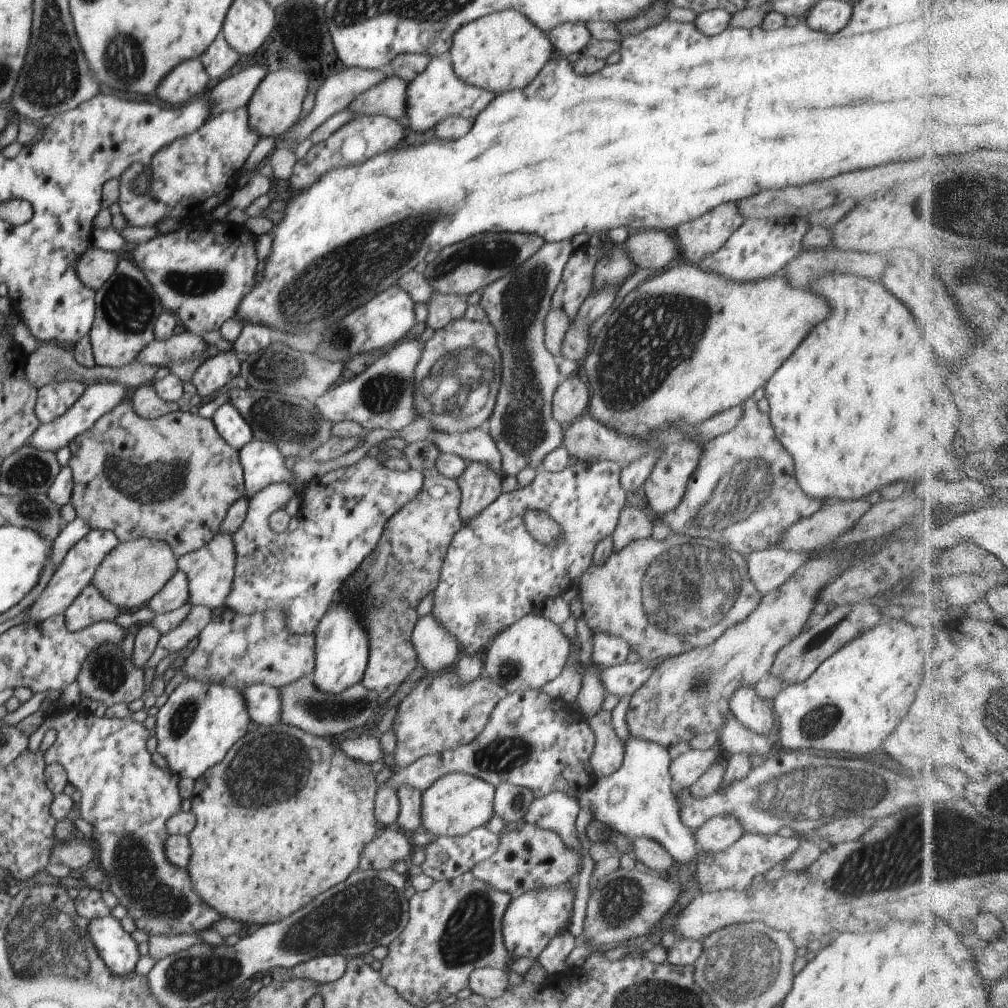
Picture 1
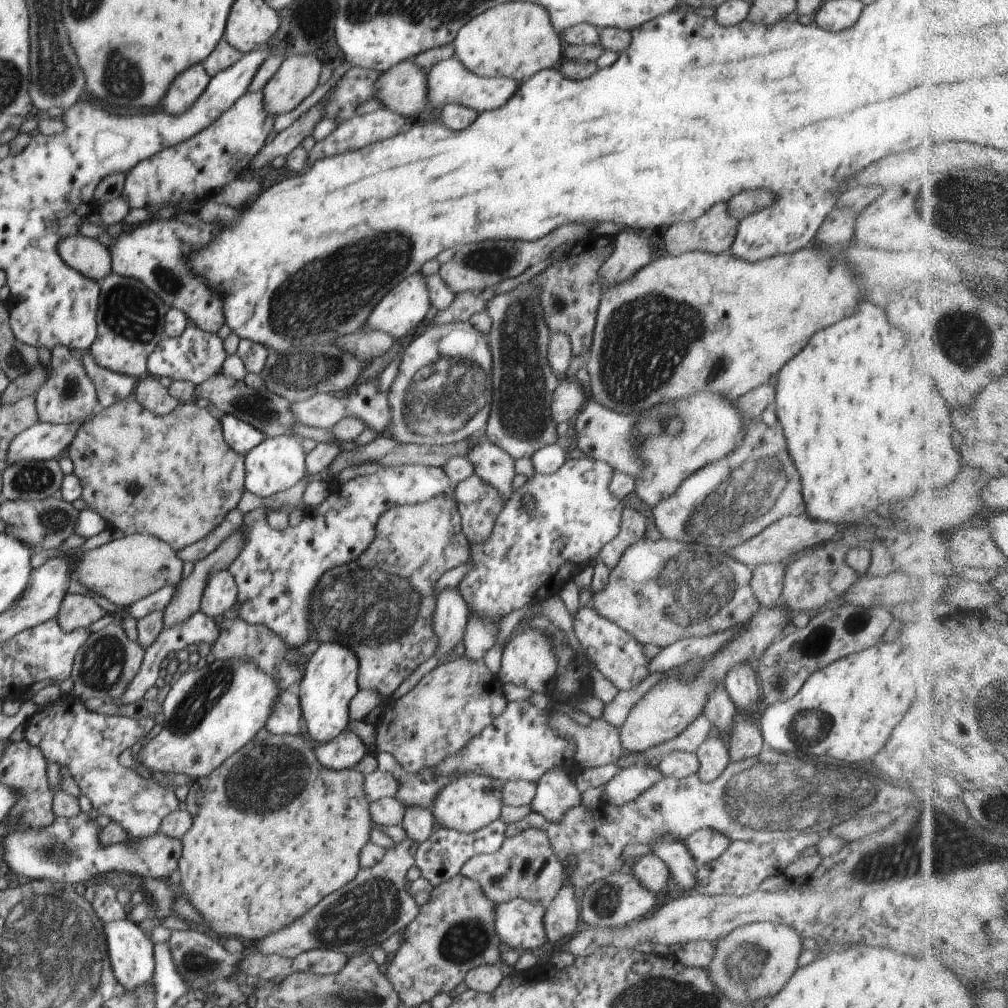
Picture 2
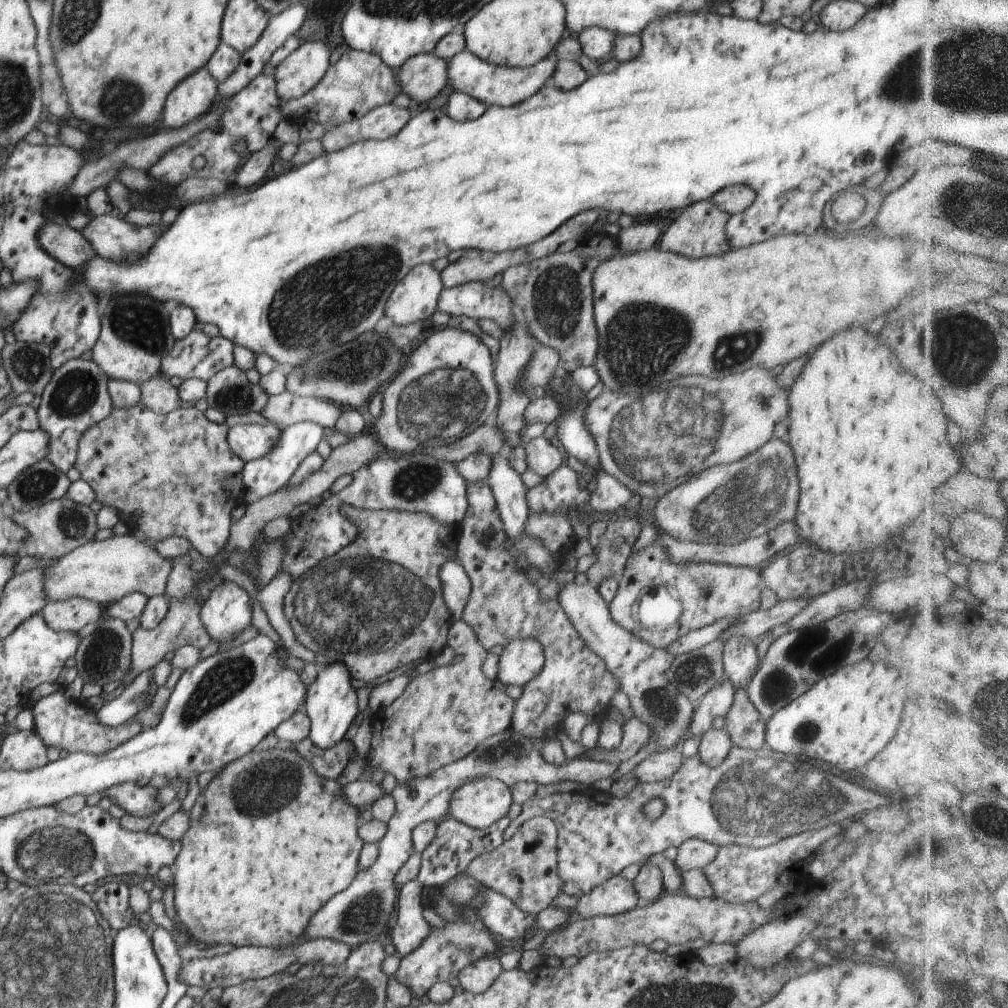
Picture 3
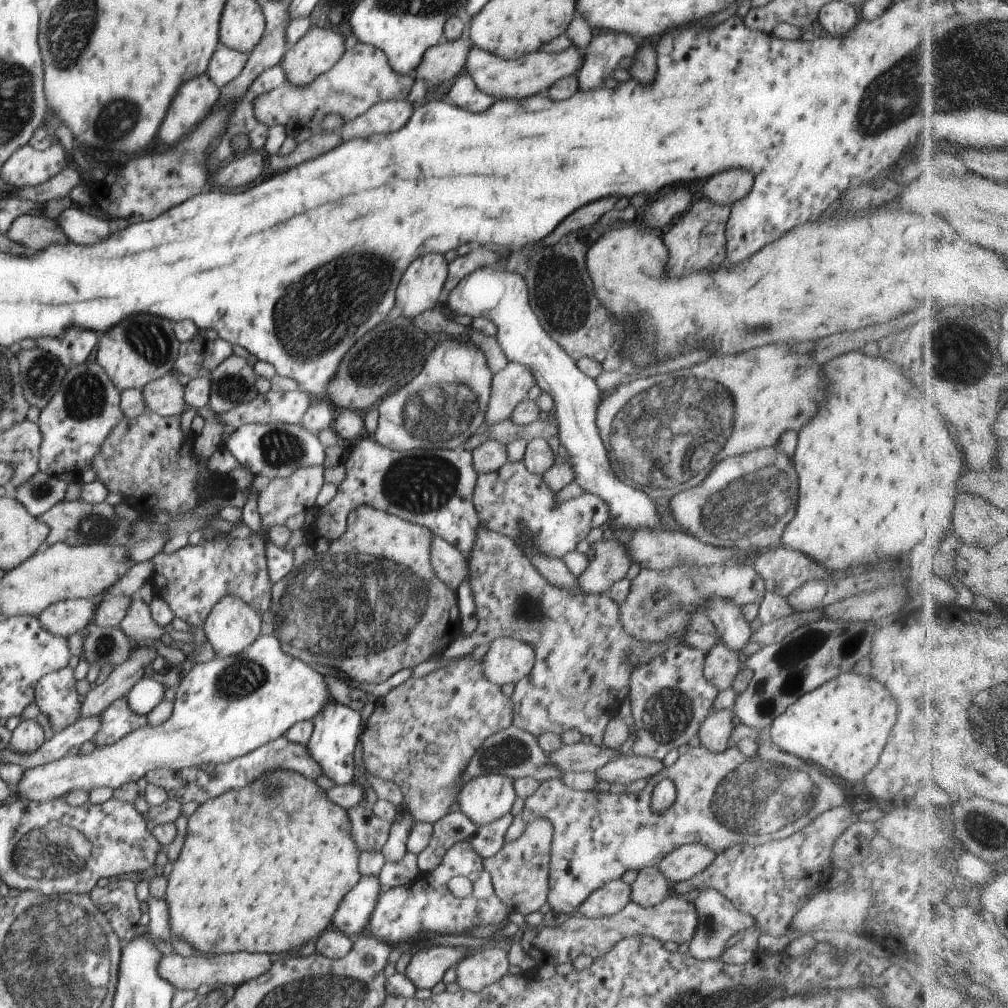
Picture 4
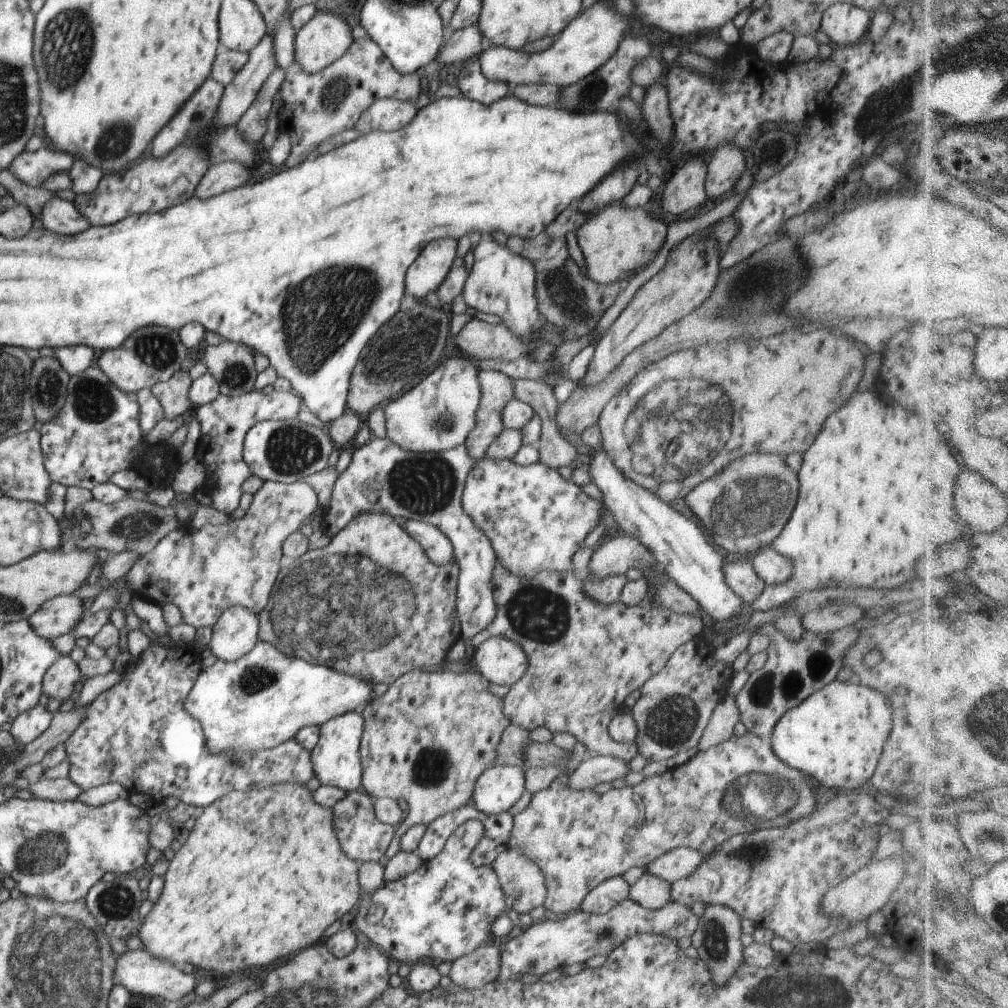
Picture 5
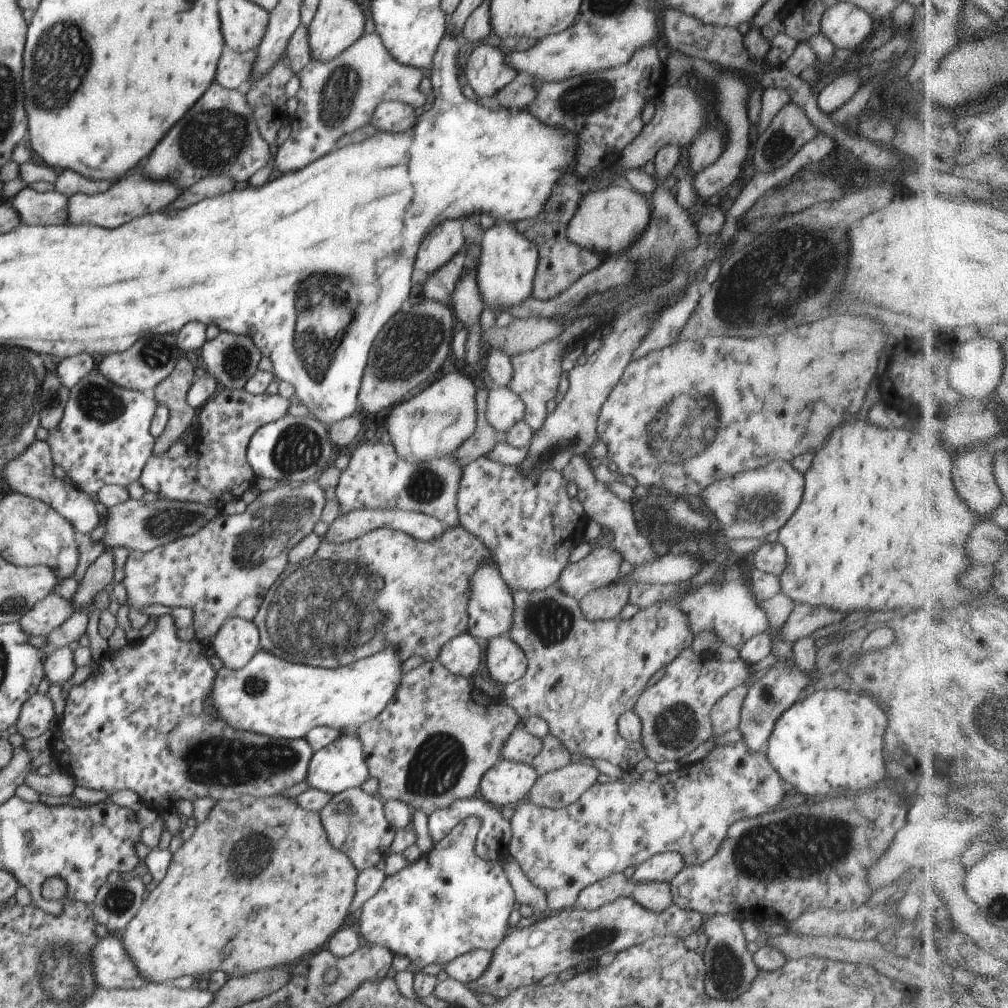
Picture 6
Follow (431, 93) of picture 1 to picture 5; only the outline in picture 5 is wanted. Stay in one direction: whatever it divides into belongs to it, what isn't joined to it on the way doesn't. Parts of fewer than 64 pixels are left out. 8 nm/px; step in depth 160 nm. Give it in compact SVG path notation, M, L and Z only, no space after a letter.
M596 1L596 3L579 15L556 36L553 46L539 53L527 53L524 50L517 51L506 48L490 46L486 50L481 50L477 59L480 63L482 74L491 81L500 81L506 83L510 88L516 88L520 85L531 84L551 84L559 87L567 87L593 72L600 71L606 66L609 58L617 51L621 38L628 30L628 22L616 12L610 9L610 6Z

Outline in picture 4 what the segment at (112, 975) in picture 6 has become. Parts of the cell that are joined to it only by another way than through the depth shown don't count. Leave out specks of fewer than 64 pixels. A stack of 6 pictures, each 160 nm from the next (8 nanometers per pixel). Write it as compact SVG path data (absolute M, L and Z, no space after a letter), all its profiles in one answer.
M175 952L162 955L158 962L158 976L170 982L173 988L178 991L194 990L206 984L208 986L234 986L255 980L258 976L266 974L271 968L273 957L266 953L248 954L248 952L238 952L225 955L211 955L204 958L204 954L196 954L190 958L184 958Z

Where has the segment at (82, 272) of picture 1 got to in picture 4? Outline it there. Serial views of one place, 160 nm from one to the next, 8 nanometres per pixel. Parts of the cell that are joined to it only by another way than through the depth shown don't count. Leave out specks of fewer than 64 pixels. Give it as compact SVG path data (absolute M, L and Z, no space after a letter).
M24 214L12 222L6 235L10 240L22 243L28 250L42 250L50 244L68 244L69 240L54 219Z

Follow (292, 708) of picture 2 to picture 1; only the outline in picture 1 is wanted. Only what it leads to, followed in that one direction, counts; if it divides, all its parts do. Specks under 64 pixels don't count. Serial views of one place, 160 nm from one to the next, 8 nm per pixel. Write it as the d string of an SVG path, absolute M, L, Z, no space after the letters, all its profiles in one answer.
M254 684L242 689L242 696L246 698L246 708L250 712L250 719L258 724L280 723L280 690L264 684Z

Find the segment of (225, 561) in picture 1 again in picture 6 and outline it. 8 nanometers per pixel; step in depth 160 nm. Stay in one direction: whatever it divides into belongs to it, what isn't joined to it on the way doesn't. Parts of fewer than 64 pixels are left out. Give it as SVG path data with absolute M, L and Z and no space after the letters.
M230 618L222 624L212 644L226 668L240 670L260 650L259 631L252 621Z

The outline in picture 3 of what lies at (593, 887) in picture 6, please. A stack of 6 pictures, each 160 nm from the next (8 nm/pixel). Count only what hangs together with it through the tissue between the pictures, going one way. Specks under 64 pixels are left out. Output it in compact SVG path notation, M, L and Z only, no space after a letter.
M621 875L609 878L599 887L581 896L574 907L574 916L582 919L594 919L597 916L617 915L635 909L640 902L633 881Z

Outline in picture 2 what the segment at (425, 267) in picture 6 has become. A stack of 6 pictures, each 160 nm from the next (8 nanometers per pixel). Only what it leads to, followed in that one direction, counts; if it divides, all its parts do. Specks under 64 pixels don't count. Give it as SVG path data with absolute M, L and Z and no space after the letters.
M414 273L401 280L382 300L376 303L373 311L368 315L365 326L375 331L385 332L397 341L402 336L407 336L410 330L414 330L424 320L430 305L429 290L424 276Z

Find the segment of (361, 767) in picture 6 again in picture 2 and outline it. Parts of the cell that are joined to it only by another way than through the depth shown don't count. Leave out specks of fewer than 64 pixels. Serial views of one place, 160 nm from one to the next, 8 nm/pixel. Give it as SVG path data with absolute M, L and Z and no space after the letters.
M319 642L319 646L309 658L305 666L304 676L298 684L301 713L306 719L306 728L308 728L306 735L313 743L330 742L330 740L336 738L336 735L339 735L342 731L346 731L346 727L350 721L349 702L359 691L359 686L357 685L358 671L359 660L351 648L339 642Z

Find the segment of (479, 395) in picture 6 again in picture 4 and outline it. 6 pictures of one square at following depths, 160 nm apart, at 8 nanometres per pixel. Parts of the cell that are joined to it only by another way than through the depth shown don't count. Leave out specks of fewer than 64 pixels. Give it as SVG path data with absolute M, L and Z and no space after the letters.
M510 361L503 370L494 373L481 429L511 419L514 408L536 394L536 385L530 368L524 364Z

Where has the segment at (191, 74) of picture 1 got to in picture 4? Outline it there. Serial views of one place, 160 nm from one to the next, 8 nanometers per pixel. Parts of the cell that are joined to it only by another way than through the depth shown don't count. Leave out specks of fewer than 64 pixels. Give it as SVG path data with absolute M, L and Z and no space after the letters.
M206 73L182 84L166 112L158 139L169 146L177 144L206 118L220 96L221 90Z

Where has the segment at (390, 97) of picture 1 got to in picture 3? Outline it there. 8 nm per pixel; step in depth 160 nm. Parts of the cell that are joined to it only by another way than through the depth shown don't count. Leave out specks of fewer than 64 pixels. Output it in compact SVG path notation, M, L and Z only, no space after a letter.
M432 53L410 57L396 71L395 81L410 100L424 104L448 85L447 62Z

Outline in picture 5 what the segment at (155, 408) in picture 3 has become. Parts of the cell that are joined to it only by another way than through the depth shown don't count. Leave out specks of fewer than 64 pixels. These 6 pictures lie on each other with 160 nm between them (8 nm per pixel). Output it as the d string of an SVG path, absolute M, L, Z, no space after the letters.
M175 372L168 380L160 381L151 388L152 394L162 405L165 418L182 416L186 410L194 408L189 397L192 380L187 372Z

